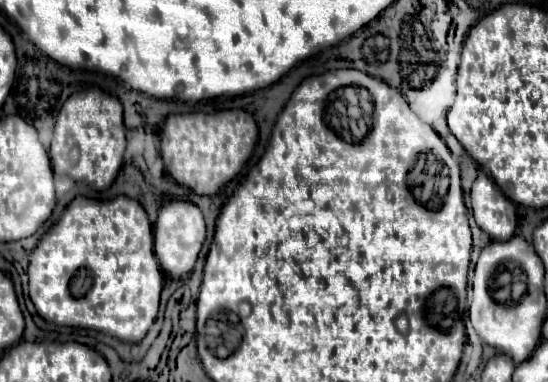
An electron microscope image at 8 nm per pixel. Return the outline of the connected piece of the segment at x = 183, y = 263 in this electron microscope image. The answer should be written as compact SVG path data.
M171 200L159 210L155 222L155 256L161 268L173 278L185 278L197 260L197 254L205 240L205 220L201 210L193 202L185 200Z

